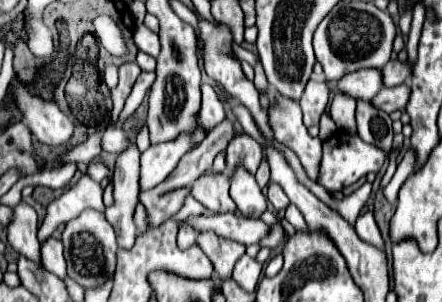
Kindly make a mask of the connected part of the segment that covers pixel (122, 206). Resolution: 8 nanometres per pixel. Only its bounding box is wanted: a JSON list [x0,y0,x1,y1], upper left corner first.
[105,140,139,250]

